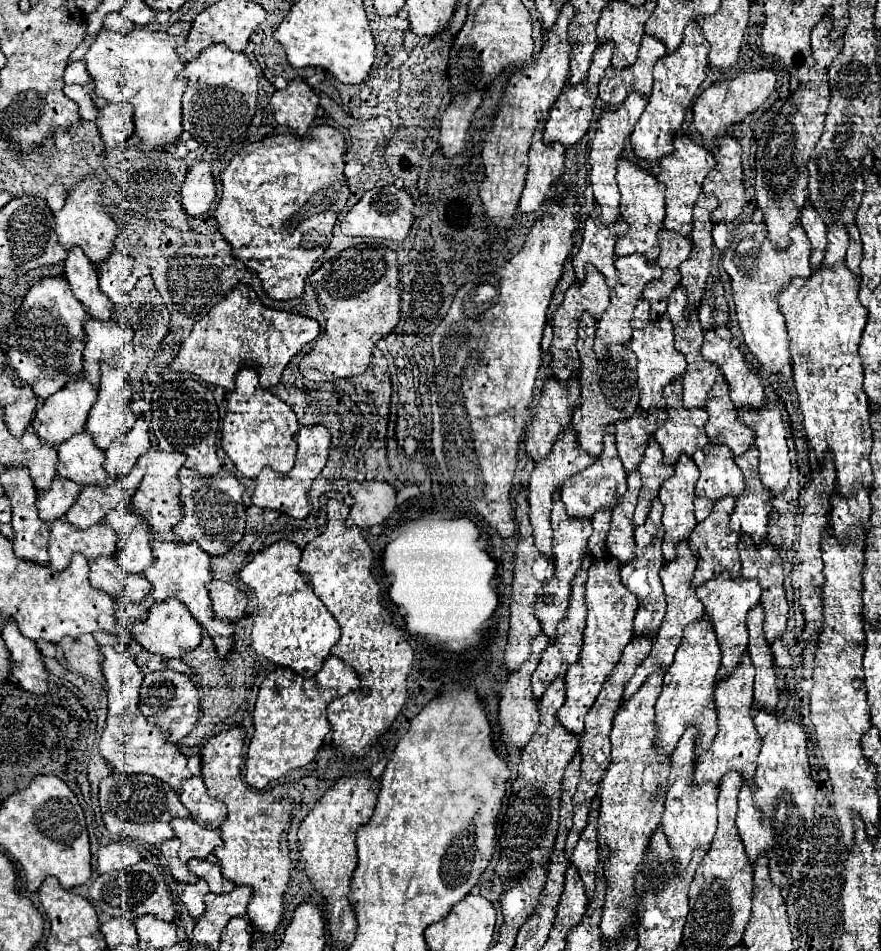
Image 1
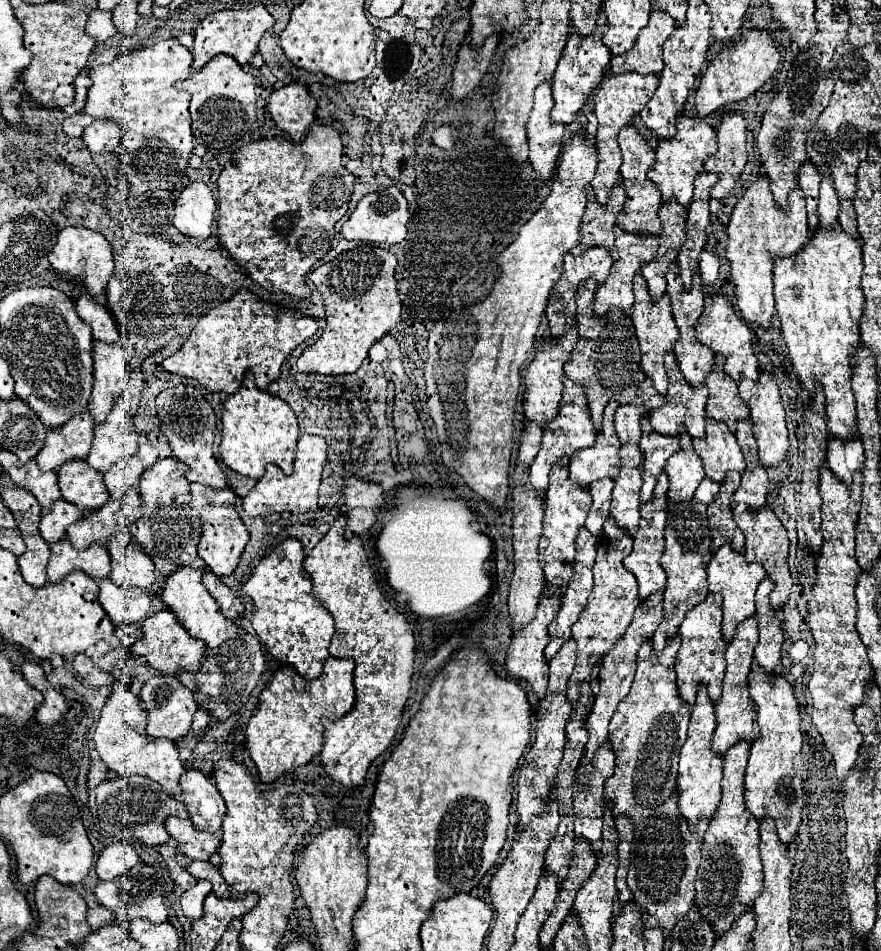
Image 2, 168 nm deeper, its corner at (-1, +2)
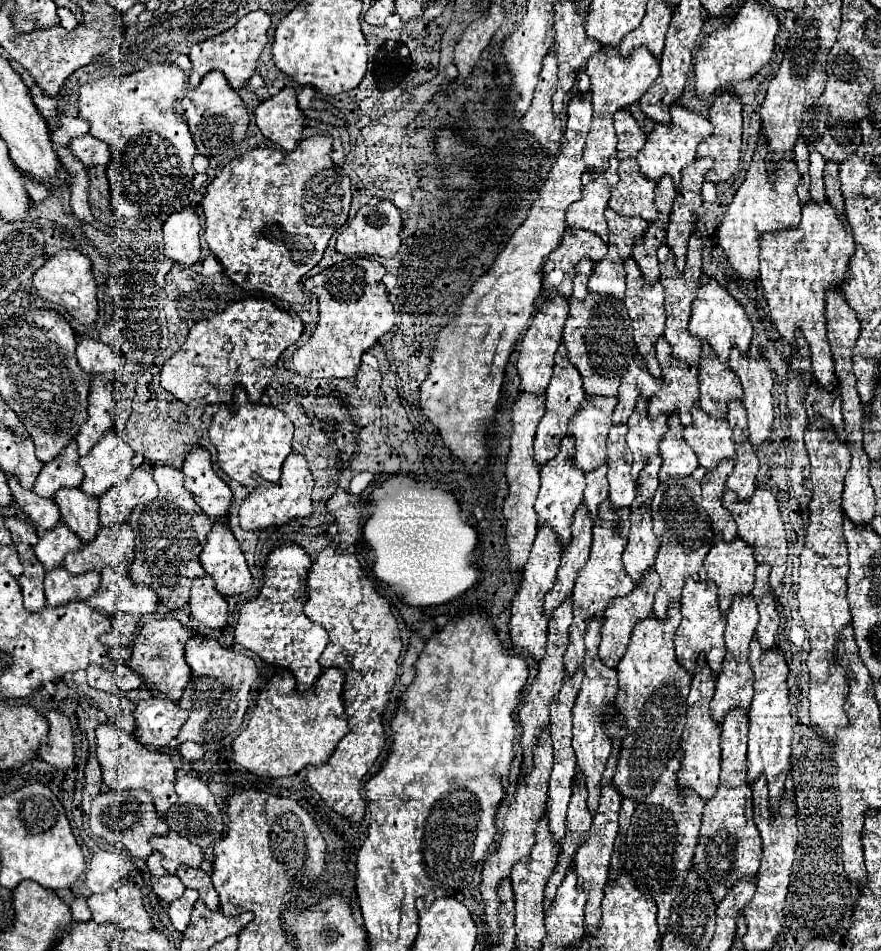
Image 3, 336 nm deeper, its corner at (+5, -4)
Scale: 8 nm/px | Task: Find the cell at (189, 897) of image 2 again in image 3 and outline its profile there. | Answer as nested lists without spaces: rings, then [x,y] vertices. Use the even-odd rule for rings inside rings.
[[[186,889],[182,897],[178,897],[176,901],[170,903],[168,907],[168,915],[170,915],[170,921],[172,925],[178,929],[178,931],[184,931],[188,925],[190,925],[190,913],[194,909],[194,903],[198,901],[198,891],[194,889]]]

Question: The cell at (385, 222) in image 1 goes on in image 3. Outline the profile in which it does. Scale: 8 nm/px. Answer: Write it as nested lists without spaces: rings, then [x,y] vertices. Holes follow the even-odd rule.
[[[382,199],[376,205],[362,205],[354,219],[340,231],[336,237],[336,251],[342,255],[366,253],[378,257],[394,257],[400,249],[400,231],[402,231],[402,217],[400,209],[390,199]]]

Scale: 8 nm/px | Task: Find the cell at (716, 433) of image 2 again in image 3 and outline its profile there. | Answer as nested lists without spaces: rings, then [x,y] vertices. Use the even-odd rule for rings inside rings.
[[[698,405],[692,409],[692,417],[694,423],[684,429],[684,439],[696,453],[700,465],[712,471],[722,459],[734,459],[734,441],[728,421],[706,415]]]

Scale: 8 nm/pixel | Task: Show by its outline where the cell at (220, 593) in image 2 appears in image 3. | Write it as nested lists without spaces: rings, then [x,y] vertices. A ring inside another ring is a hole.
[[[206,575],[192,583],[188,607],[192,615],[206,627],[224,627],[228,623],[228,603],[214,589],[214,581]]]

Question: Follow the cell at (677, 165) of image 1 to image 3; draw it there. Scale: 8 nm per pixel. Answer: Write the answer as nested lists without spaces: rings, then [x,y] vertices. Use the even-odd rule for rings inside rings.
[[[678,103],[670,107],[670,115],[672,115],[672,121],[668,125],[656,125],[654,131],[648,135],[646,145],[638,153],[636,161],[640,165],[640,173],[646,179],[658,183],[664,175],[670,175],[670,179],[678,185],[680,183],[680,171],[684,167],[688,167],[690,163],[694,163],[698,145],[706,137],[712,135],[712,123],[706,117],[698,115],[698,113],[692,113],[692,111],[682,109]]]

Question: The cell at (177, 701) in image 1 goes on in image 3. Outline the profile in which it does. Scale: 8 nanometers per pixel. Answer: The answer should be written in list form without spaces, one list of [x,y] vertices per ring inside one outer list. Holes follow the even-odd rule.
[[[166,695],[138,701],[134,709],[138,727],[138,739],[142,745],[154,748],[165,747],[180,733],[180,727],[188,719],[188,711]]]

